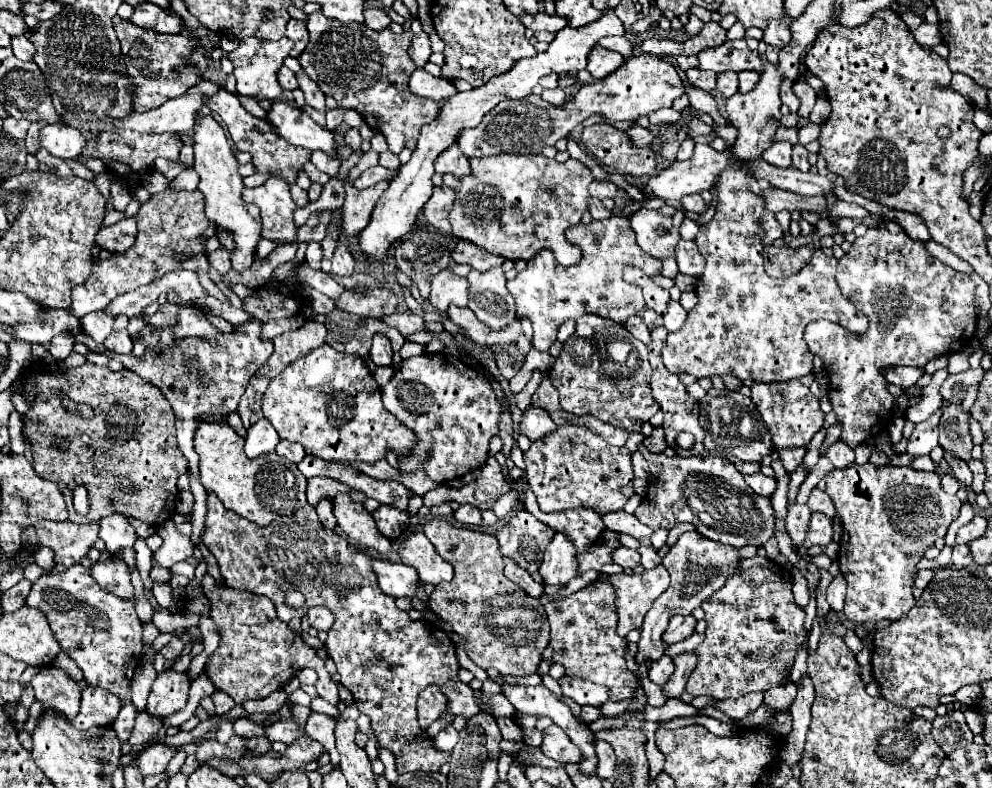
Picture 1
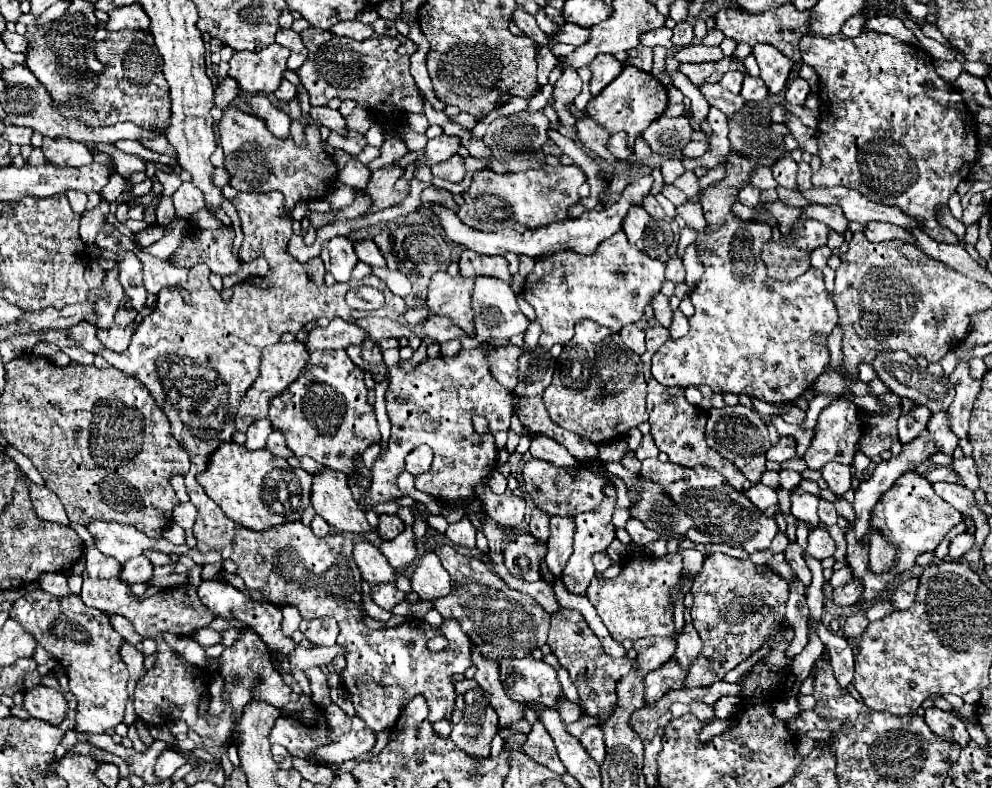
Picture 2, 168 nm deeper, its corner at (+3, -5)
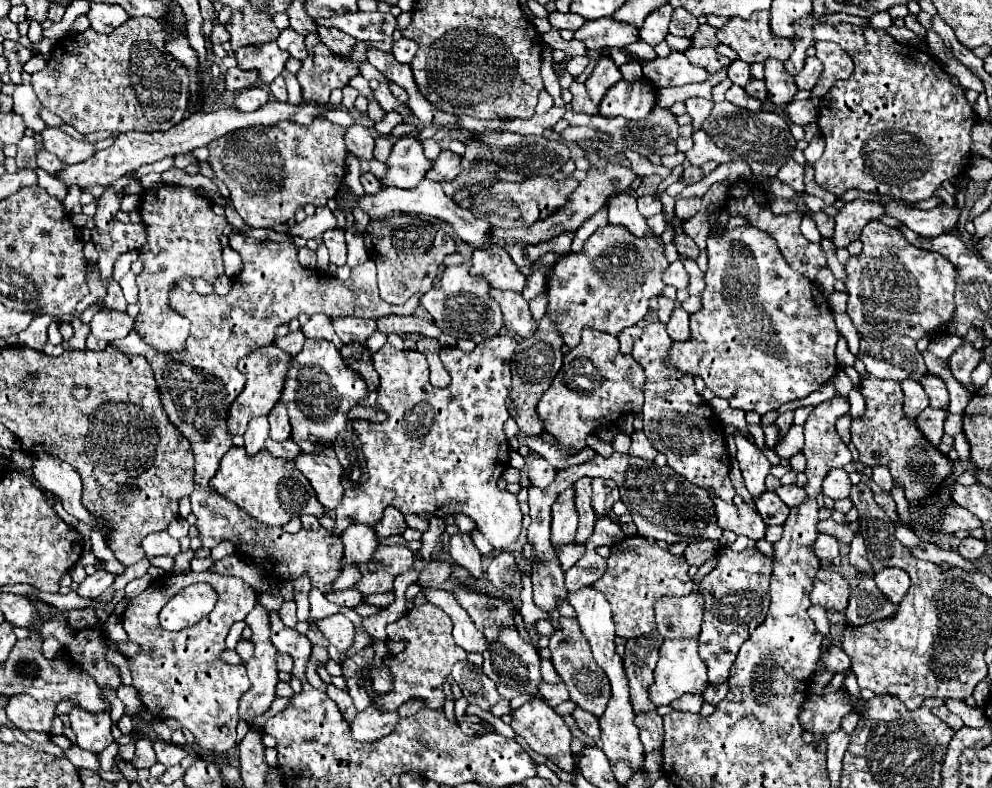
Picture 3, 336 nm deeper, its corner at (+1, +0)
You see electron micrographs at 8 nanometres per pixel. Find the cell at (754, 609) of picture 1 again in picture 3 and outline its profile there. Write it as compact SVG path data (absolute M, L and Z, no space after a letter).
M722 547L718 551L716 567L700 581L698 593L704 597L704 621L700 633L700 659L708 667L708 683L718 685L728 679L736 651L748 635L764 621L770 605L770 579L774 561L758 549L732 551Z

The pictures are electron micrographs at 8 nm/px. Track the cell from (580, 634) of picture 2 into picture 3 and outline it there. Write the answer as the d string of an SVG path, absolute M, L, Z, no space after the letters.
M560 617L558 629L554 629L548 647L552 651L554 669L558 671L564 685L568 687L570 699L574 703L578 703L580 709L590 711L592 715L600 717L608 705L608 699L610 699L610 683L608 683L608 677L604 675L604 671L596 665L592 651L590 651L590 643L584 637L584 633L580 631L578 619L576 617Z

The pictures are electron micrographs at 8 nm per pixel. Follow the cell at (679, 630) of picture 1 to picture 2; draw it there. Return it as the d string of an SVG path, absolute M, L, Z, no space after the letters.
M642 638L634 642L636 650L636 662L638 662L638 674L646 676L652 670L658 670L664 662L668 662L674 656L676 640L674 638Z

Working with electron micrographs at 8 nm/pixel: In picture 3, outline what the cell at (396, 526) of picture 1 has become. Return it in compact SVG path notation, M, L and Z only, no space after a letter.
M388 507L382 515L382 519L376 523L376 535L378 537L390 537L390 535L402 535L408 529L404 515L396 511L394 507Z

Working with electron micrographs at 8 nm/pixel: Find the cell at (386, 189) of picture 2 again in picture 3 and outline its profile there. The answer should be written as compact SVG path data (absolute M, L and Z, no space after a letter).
M402 137L394 143L386 167L388 173L382 179L382 187L396 185L400 189L412 189L424 179L432 161L424 157L422 145L414 137Z

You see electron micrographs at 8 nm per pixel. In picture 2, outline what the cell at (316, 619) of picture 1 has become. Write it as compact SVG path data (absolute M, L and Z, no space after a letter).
M316 618L308 622L306 638L316 646L334 646L338 632L340 630L334 618Z

